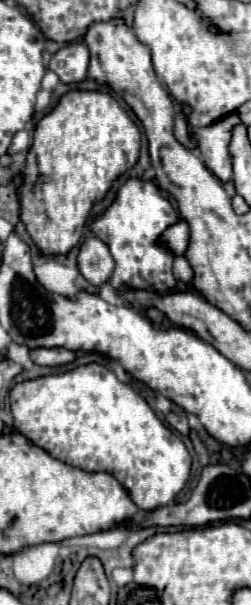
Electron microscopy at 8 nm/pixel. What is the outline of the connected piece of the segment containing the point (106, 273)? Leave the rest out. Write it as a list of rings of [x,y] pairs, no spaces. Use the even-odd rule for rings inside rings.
[[[98,237],[84,239],[78,251],[78,269],[88,283],[92,285],[106,283],[114,269],[114,261],[106,243],[100,241]]]

